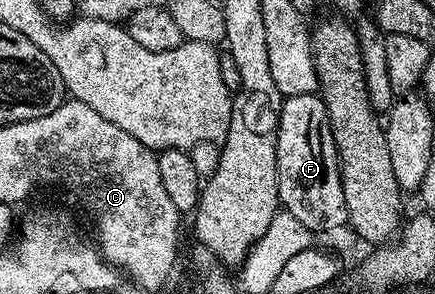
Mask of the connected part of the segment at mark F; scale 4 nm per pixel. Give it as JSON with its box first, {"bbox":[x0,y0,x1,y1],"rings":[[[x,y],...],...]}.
{"bbox":[277,94,348,233],"rings":[[[320,94],[291,95],[281,104],[277,130],[277,184],[280,206],[312,233],[337,231],[348,224],[337,146]]]}

